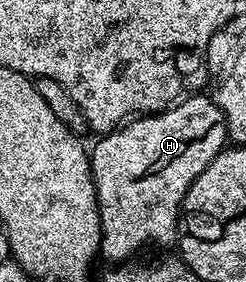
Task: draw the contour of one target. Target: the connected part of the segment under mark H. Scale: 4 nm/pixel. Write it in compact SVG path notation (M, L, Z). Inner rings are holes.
M203 95L188 96L186 99L180 100L178 103L164 109L161 113L136 116L134 119L128 120L122 127L114 129L112 133L102 134L98 138L99 142L93 147L90 146L91 174L93 175L93 183L95 184L97 199L99 200L99 218L101 219L101 235L103 236L101 253L104 258L107 256L111 263L130 262L132 260L131 256L138 249L145 248L146 245L167 245L170 241L172 244L176 240L183 200L189 191L189 187L195 182L197 175L201 175L201 171L205 171L205 167L209 167L211 160L228 144L227 124L225 123L225 115L221 111L221 107L217 107L217 103L210 96L199 96Z

